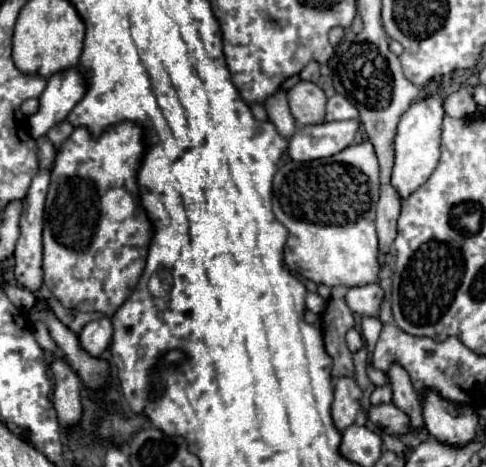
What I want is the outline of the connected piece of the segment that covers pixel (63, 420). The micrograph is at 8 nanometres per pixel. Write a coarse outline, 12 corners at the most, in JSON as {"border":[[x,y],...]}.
{"border":[[62,360],[50,364],[62,428],[82,418],[80,378]]}

